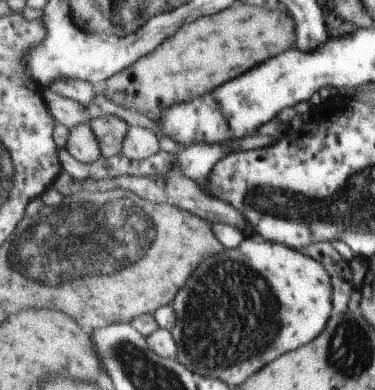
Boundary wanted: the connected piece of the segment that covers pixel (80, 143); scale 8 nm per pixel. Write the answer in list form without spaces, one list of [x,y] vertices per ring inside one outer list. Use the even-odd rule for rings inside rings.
[[[83,123],[72,128],[67,147],[71,155],[85,164],[96,163],[104,155],[92,123]]]

